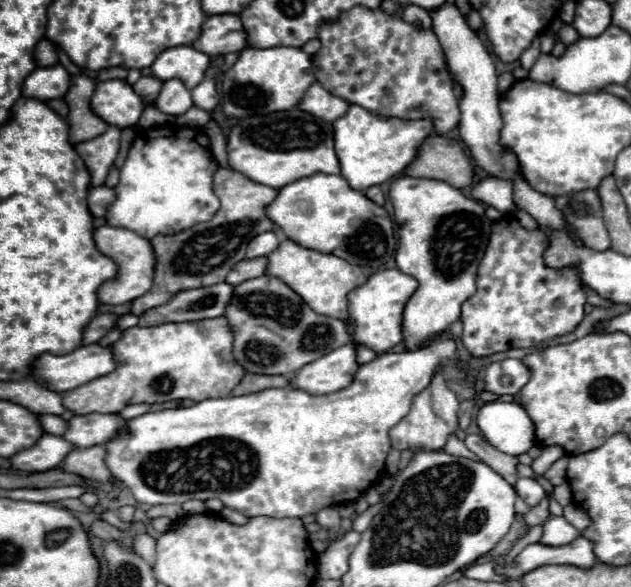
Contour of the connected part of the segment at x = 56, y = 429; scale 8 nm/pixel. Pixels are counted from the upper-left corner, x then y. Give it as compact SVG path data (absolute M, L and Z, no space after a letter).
M39 415L43 429L51 435L63 435L67 431L67 421L59 415Z

